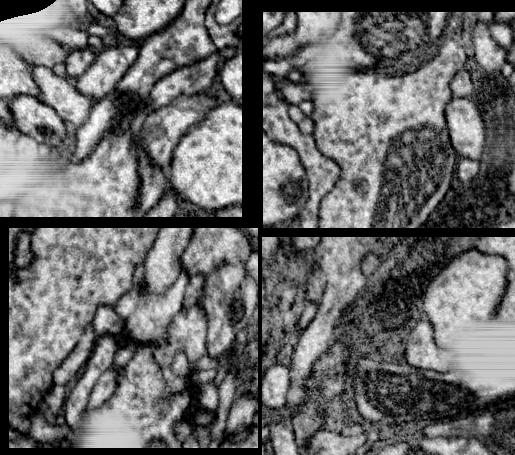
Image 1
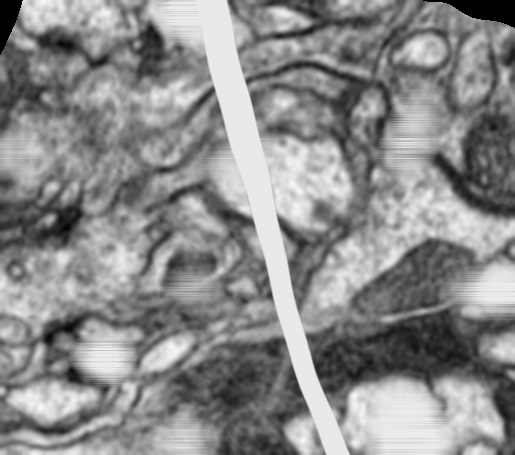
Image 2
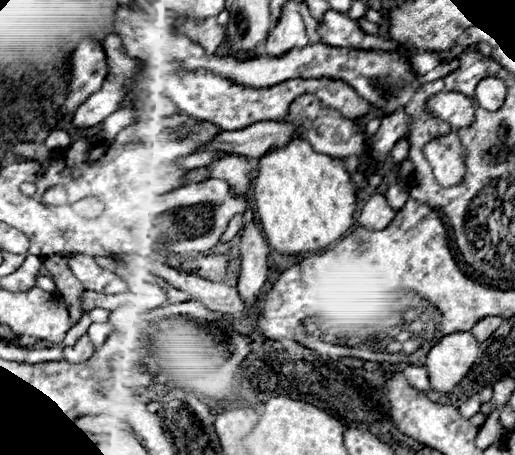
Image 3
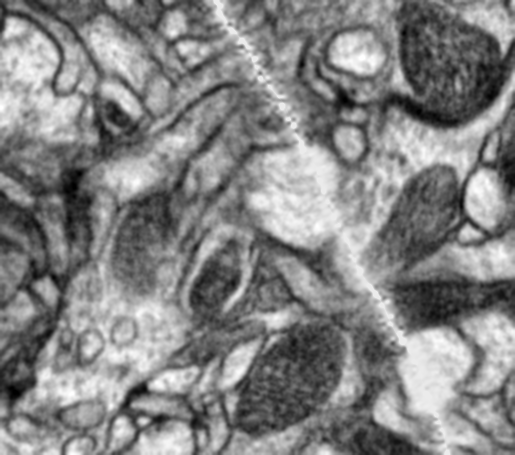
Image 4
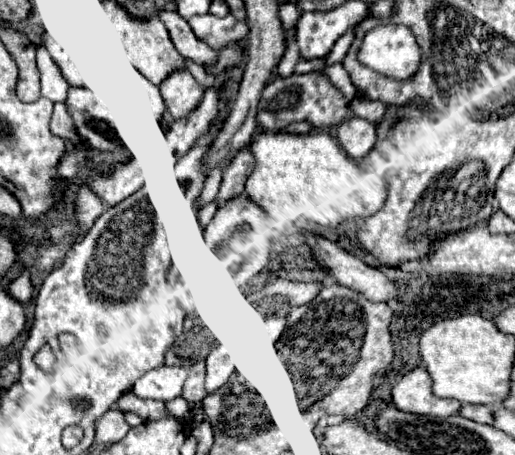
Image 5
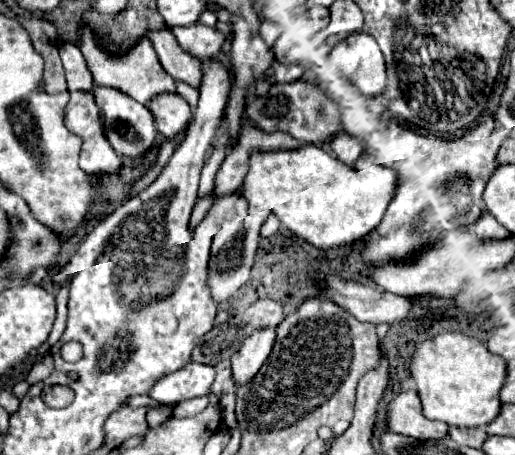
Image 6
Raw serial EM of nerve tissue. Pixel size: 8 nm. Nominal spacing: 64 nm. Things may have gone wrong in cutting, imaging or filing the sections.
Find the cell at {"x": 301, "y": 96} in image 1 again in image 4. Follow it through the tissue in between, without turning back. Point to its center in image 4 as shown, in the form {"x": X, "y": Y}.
{"x": 310, "y": 69}

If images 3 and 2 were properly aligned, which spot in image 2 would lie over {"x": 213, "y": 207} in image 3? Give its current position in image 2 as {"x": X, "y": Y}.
{"x": 207, "y": 239}

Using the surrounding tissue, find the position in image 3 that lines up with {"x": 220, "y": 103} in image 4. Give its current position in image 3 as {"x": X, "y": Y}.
{"x": 324, "y": 93}

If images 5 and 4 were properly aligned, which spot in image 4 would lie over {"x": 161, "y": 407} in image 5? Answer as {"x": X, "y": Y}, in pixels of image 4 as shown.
{"x": 175, "y": 403}

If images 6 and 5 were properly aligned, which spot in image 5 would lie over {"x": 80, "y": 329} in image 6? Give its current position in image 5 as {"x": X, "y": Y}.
{"x": 53, "y": 337}

